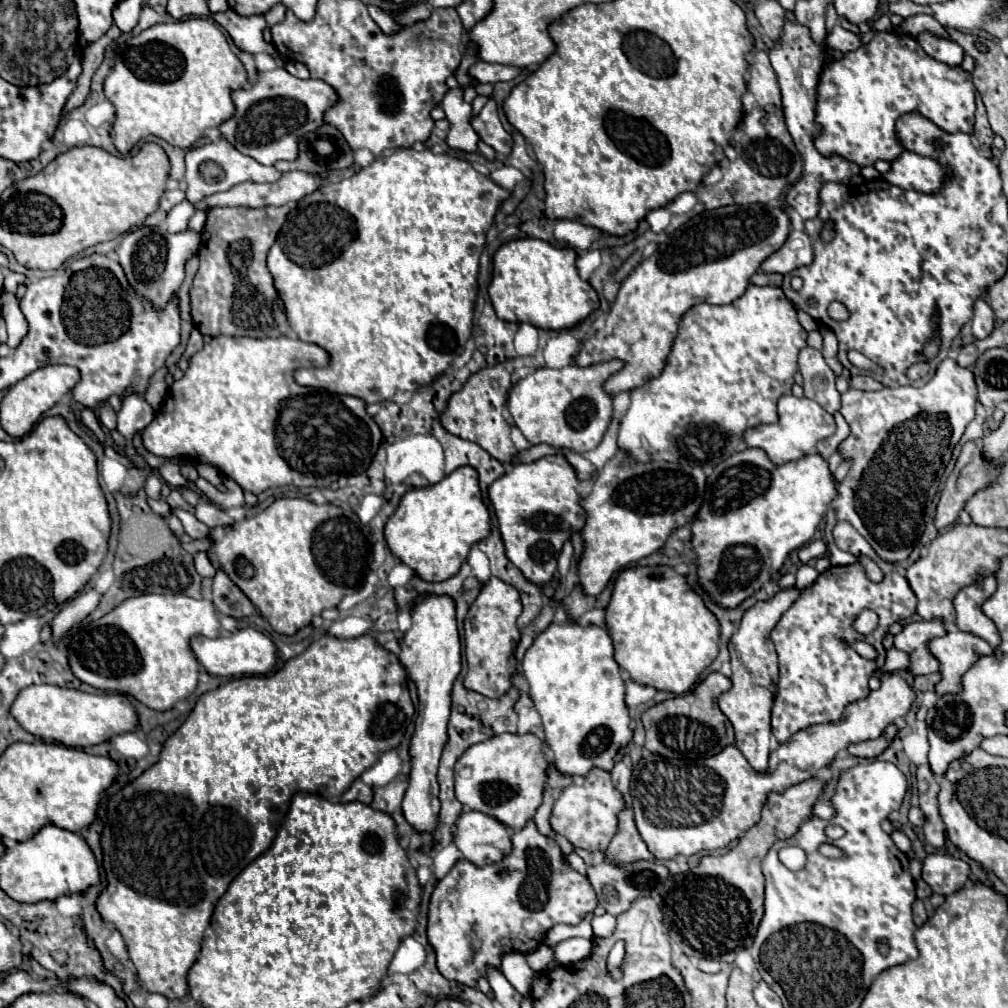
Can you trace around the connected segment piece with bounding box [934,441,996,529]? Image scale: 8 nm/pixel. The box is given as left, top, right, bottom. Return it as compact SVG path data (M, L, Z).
M966 443L956 461L954 471L946 479L946 485L940 493L938 511L934 525L936 529L944 529L954 525L964 503L982 487L986 487L994 479L996 467L982 459L982 451L976 443Z

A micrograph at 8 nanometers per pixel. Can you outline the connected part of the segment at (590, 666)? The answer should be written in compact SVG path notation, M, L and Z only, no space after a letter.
M552 623L540 633L522 661L522 675L530 685L530 699L542 717L542 727L548 747L554 751L556 769L562 775L586 775L598 767L610 771L624 755L626 745L632 739L630 717L624 705L624 681L620 679L620 667L612 657L612 639L604 627L588 625L556 625Z

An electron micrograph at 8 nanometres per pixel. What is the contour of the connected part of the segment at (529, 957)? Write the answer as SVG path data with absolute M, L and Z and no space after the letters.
M538 945L532 953L524 953L524 957L526 957L526 963L528 963L536 973L540 973L540 971L544 971L544 969L552 963L554 953L552 953L552 949L546 947L546 945Z

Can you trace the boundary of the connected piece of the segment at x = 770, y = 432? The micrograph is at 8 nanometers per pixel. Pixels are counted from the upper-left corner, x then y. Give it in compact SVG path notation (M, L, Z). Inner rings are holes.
M794 395L780 397L778 415L780 415L780 419L776 423L746 429L744 437L742 437L746 447L758 447L758 449L766 451L768 459L774 465L784 465L788 461L798 461L804 455L814 453L816 443L830 437L836 431L834 417L830 413L826 413L816 401L806 399L806 397L794 397Z

